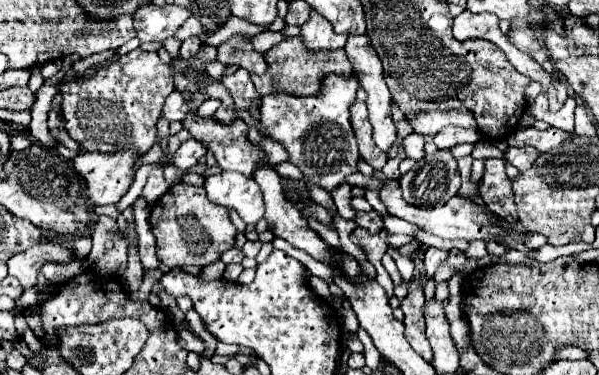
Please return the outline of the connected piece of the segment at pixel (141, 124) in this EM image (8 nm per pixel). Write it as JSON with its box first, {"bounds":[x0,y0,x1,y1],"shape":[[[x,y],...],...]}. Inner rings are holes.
{"bounds":[61,51,173,155],"shape":[[[129,51],[119,59],[105,61],[91,79],[61,85],[61,113],[65,129],[77,143],[83,145],[85,151],[113,153],[135,149],[139,155],[145,155],[155,143],[155,123],[161,117],[163,103],[173,89],[171,69],[155,51]]]}

